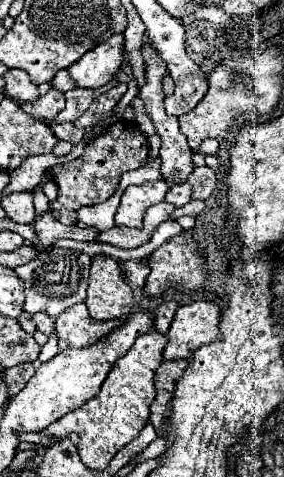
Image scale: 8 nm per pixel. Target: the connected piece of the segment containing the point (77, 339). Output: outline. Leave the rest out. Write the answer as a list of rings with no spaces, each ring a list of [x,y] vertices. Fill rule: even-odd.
[[[78,303],[70,309],[66,309],[56,319],[56,331],[58,331],[58,345],[64,347],[86,347],[114,331],[122,321],[110,319],[110,321],[96,321],[88,315],[86,303]]]

